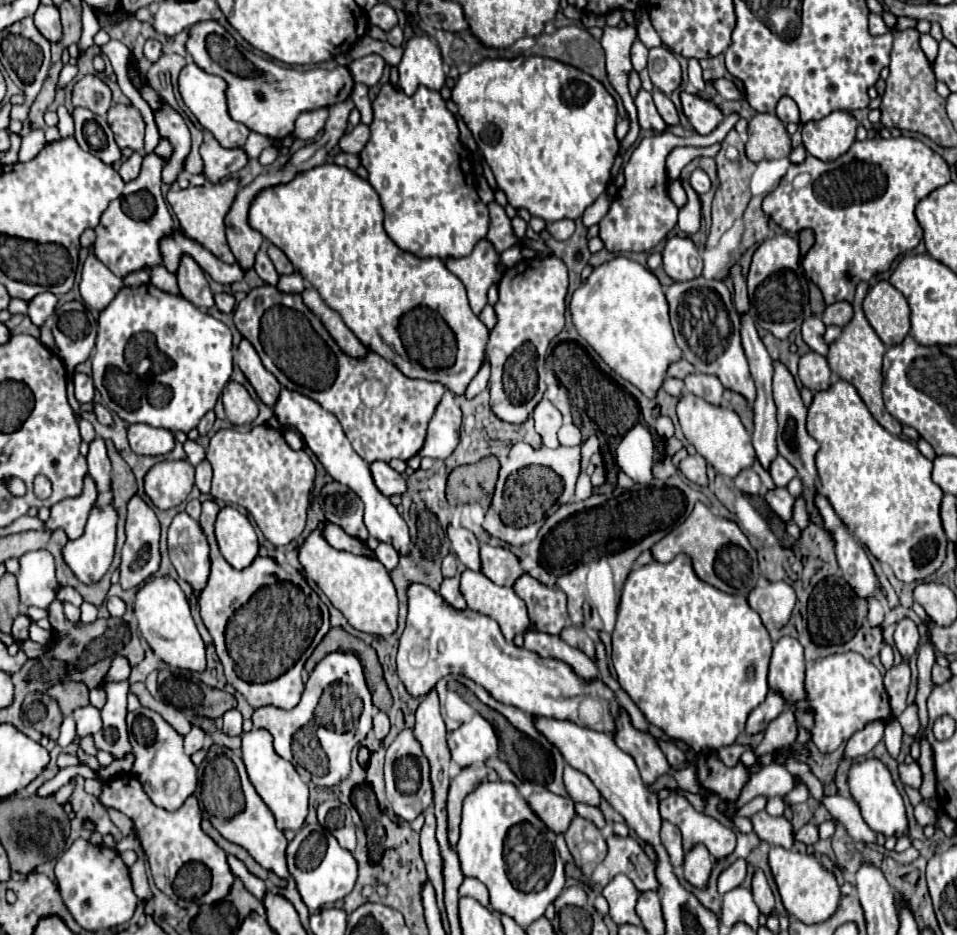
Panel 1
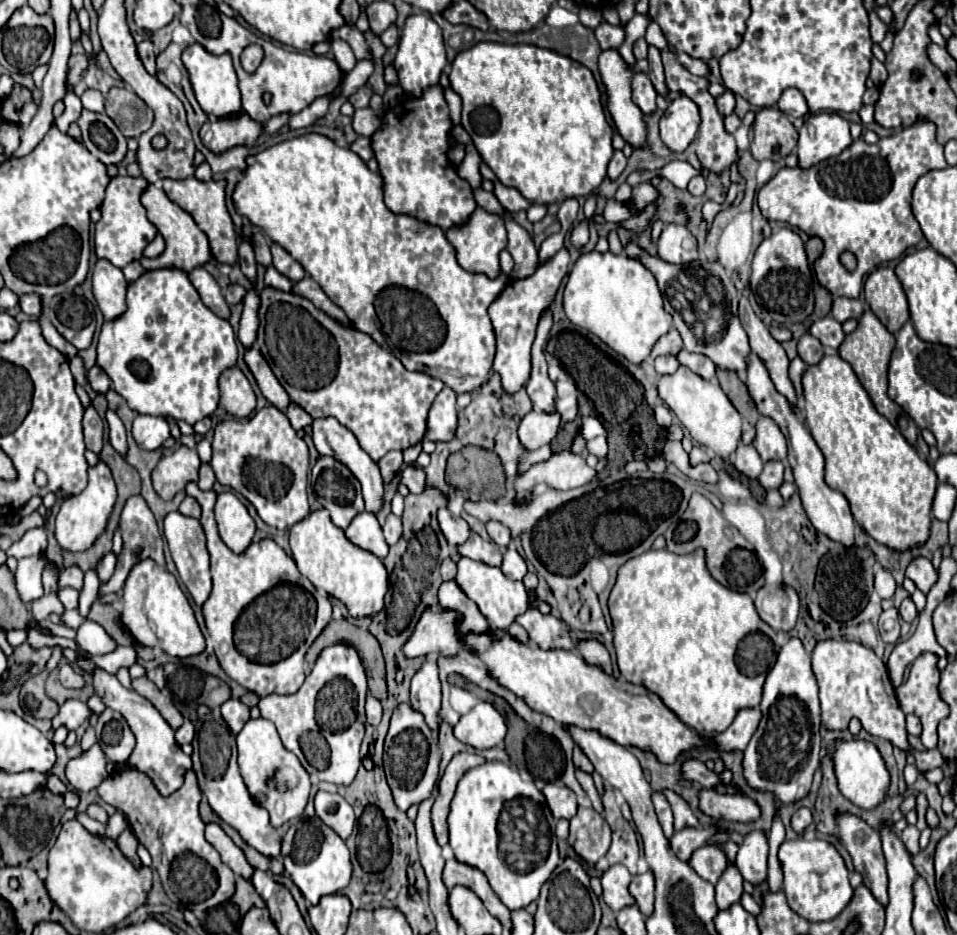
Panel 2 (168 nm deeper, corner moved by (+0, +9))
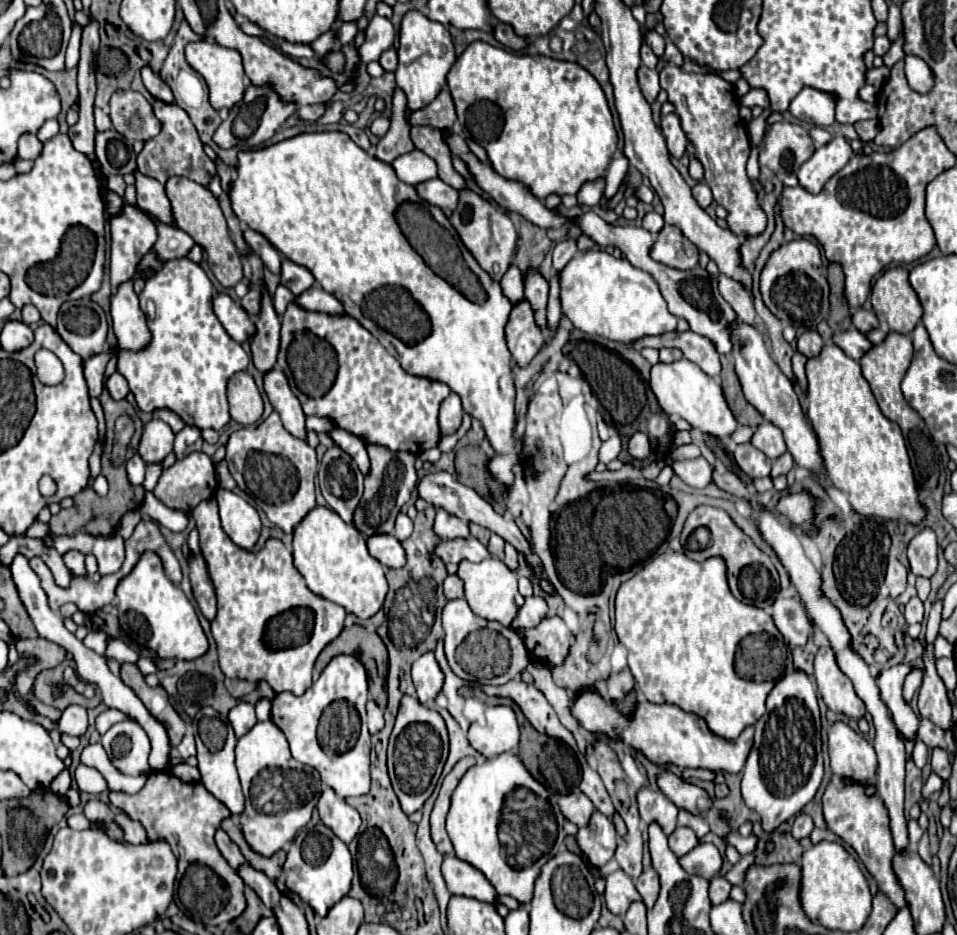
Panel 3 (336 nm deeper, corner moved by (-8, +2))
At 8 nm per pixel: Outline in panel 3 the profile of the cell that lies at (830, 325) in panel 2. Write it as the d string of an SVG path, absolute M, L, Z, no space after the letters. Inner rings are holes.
M855 327L849 329L849 331L837 333L837 335L833 337L833 341L835 341L851 359L855 359L855 361L859 361L859 359L873 347L873 343L871 343L863 333L859 333Z

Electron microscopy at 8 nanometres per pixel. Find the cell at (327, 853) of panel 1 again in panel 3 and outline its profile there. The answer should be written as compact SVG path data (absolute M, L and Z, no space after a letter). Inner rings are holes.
M315 821L311 827L299 831L299 835L291 841L283 875L287 889L297 893L315 911L315 915L325 917L327 911L351 889L353 857L347 845L335 837L329 827L325 827L321 821Z

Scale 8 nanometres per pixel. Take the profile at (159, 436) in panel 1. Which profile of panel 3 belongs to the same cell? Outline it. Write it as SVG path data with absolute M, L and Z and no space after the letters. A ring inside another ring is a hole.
M153 417L143 429L137 453L145 463L159 463L173 451L173 439L175 433L171 431L171 427L159 417Z

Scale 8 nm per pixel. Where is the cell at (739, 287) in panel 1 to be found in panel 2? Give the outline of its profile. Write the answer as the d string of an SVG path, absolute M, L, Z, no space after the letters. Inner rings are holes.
M745 296L739 300L739 318L741 318L745 332L749 334L751 350L763 360L777 392L787 398L787 402L791 404L795 414L801 414L799 406L797 406L797 394L795 394L795 388L789 378L789 358L787 358L783 346L771 336L769 328L753 312L749 298L745 298Z

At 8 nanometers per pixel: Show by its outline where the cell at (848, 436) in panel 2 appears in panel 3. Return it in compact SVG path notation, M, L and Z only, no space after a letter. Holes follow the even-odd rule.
M831 343L831 345L825 345L817 357L807 359L805 369L807 369L807 381L809 381L807 417L819 441L819 453L825 461L827 475L833 481L833 485L845 491L849 495L851 507L857 513L863 513L865 517L875 515L881 519L895 519L895 521L905 517L909 523L919 523L925 517L925 509L919 505L919 489L913 479L903 433L899 425L895 425L881 413L871 393L871 387L861 373L859 361L847 357L839 345Z

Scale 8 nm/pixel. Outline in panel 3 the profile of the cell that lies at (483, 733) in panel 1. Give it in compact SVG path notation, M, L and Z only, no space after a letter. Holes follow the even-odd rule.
M487 707L483 723L471 723L469 741L483 757L497 757L519 745L519 725L511 707Z

